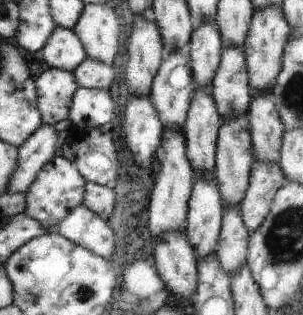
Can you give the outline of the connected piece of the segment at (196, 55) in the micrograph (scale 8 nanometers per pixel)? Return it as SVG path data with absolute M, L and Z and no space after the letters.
M196 21L192 40L186 49L196 79L196 90L211 86L220 69L221 53L225 46L218 26L216 22Z

